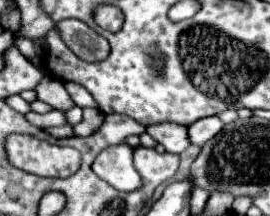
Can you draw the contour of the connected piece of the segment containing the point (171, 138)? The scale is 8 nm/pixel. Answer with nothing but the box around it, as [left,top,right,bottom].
[147,122,189,154]

